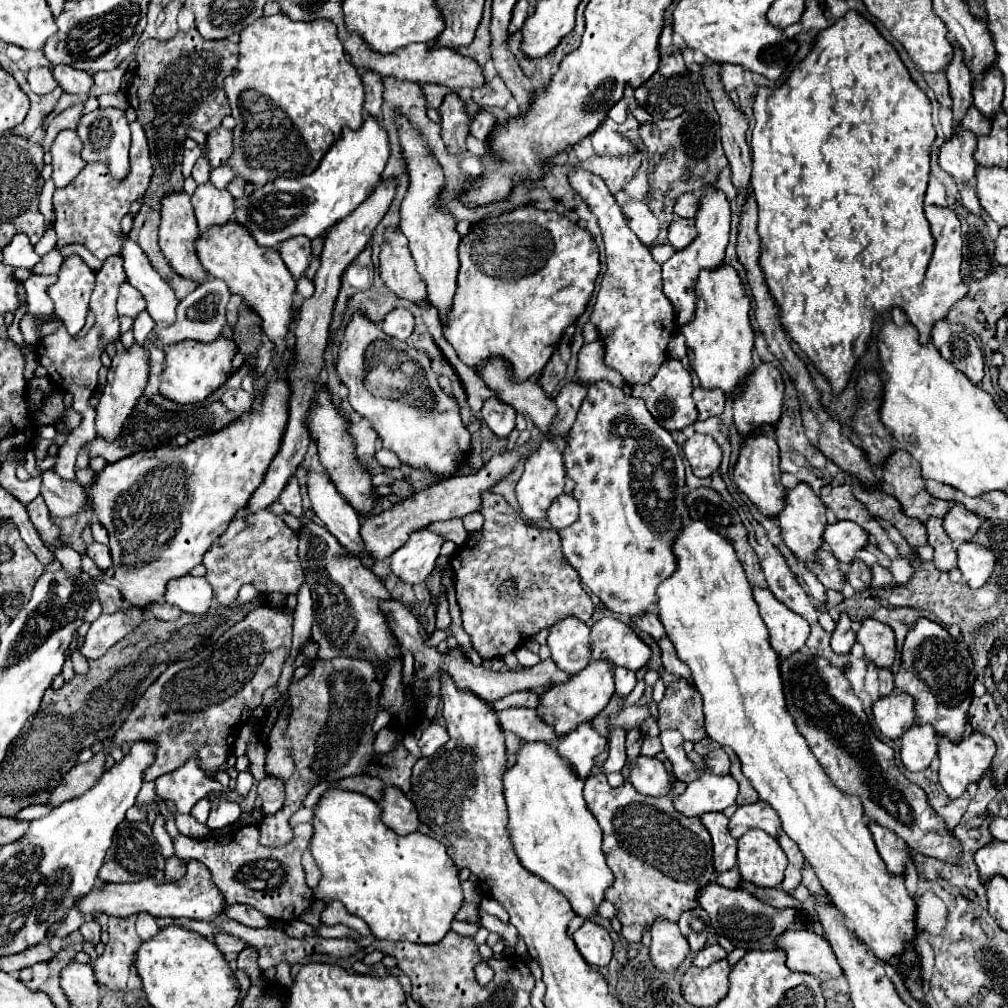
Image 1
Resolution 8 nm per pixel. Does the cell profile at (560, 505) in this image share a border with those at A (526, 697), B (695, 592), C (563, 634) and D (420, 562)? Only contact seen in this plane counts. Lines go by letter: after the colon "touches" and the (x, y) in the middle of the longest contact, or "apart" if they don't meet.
A: apart
B: apart
C: apart
D: apart

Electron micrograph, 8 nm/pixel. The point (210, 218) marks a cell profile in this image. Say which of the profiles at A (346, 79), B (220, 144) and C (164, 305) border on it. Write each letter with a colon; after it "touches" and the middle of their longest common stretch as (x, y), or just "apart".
A: touches (216, 186)
B: apart
C: apart

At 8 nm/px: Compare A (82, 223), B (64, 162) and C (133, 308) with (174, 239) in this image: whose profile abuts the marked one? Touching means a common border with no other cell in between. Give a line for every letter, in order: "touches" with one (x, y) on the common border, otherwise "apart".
A: apart
B: apart
C: apart

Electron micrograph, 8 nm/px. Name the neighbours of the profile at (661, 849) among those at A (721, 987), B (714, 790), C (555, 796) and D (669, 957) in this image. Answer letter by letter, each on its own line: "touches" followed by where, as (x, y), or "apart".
A: apart
B: touches (677, 807)
C: touches (601, 839)
D: touches (665, 917)

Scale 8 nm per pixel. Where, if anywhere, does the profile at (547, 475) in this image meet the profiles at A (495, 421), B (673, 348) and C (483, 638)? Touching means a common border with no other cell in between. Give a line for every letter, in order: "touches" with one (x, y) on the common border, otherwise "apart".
A: apart
B: apart
C: touches (526, 519)

